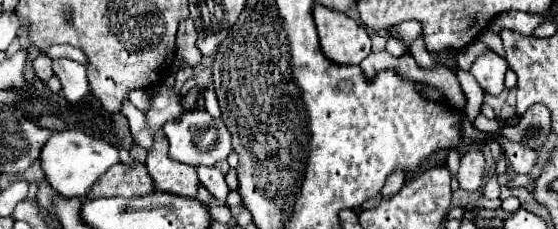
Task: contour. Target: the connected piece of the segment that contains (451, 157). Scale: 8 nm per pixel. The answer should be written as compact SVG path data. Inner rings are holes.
M453 149L448 152L446 157L447 166L451 172L451 189L455 191L459 188L459 183L457 181L456 175L460 164L460 153L459 151Z

